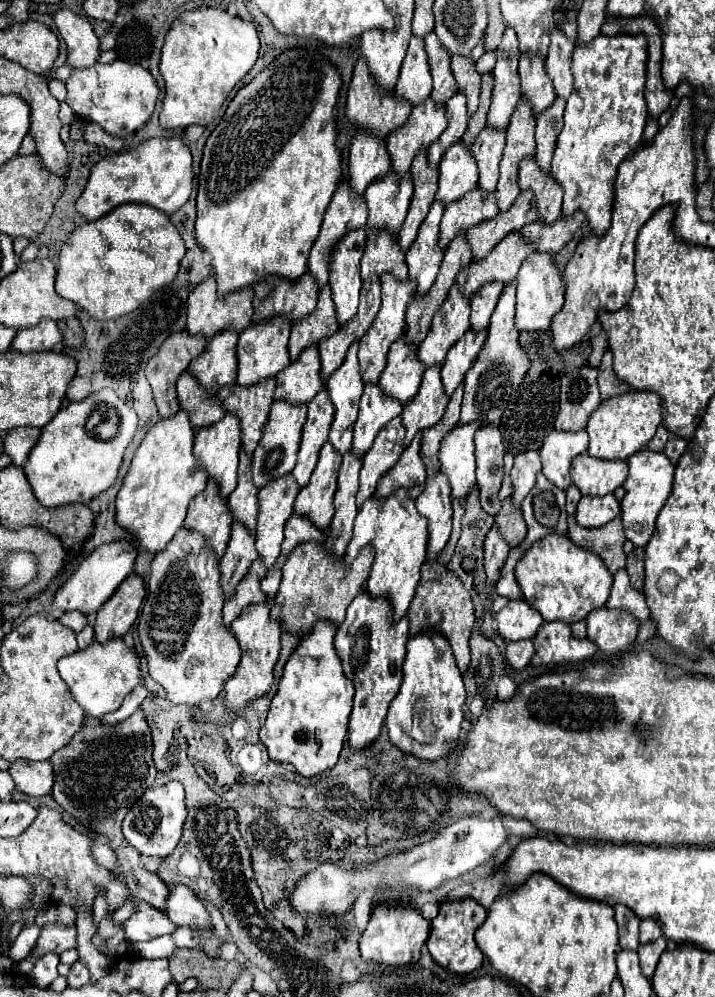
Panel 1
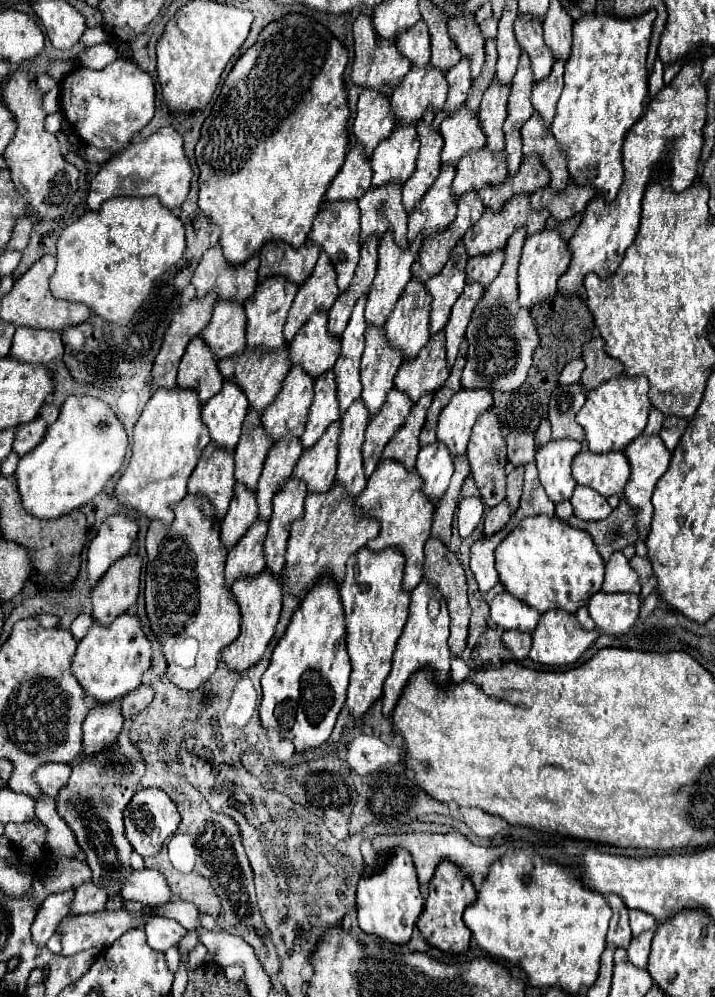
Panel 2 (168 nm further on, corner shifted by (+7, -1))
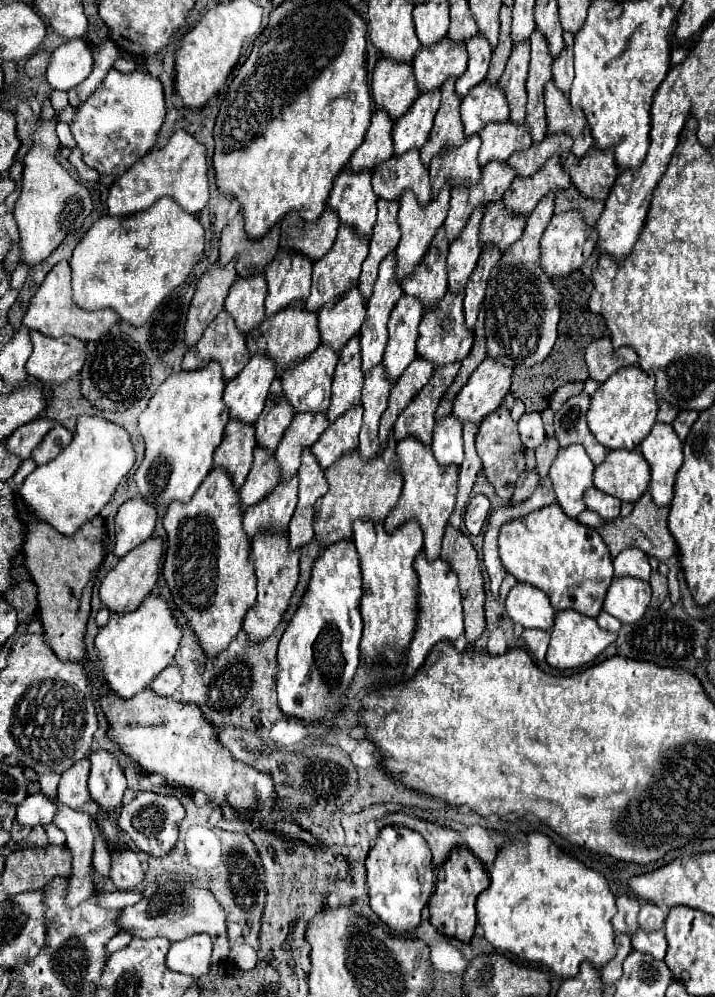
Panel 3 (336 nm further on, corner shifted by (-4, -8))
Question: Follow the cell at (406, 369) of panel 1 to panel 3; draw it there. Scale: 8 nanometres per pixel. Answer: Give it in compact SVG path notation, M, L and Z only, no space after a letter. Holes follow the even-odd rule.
M441 229L441 235L433 239L433 247L429 249L429 255L425 255L425 263L417 267L417 275L409 279L409 283L403 283L403 295L411 295L423 305L423 313L431 313L437 309L439 301L447 295L447 267L445 257L449 251L449 243L445 243L445 231Z

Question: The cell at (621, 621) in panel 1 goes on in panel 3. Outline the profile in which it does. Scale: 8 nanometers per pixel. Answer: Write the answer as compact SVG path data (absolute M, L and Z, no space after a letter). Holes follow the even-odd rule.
M613 579L603 609L621 623L637 623L645 615L649 601L649 583L641 583L639 579Z

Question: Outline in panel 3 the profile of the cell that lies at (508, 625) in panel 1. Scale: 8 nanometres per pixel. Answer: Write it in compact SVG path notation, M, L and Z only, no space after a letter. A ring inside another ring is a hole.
M517 583L505 601L507 613L515 625L523 629L545 629L553 627L555 609L551 607L545 593L537 591L533 585Z

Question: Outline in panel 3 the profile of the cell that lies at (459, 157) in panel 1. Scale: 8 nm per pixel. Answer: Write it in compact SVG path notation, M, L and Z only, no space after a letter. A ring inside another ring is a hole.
M487 81L473 87L469 95L461 103L461 121L465 127L465 137L479 133L487 123L505 123L509 119L509 107L505 107L505 95L501 95L501 87L489 87Z

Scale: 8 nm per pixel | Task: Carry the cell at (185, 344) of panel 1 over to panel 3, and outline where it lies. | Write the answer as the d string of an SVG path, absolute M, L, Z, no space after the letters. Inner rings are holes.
M229 263L229 267L213 265L207 273L203 273L203 277L197 283L195 295L191 299L191 309L187 313L187 325L185 325L187 349L195 347L205 327L223 311L225 297L235 279L237 273L233 271L233 263Z

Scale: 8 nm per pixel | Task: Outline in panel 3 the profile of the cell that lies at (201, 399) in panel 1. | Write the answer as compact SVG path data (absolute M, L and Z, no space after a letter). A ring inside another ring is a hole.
M227 311L213 319L199 343L191 351L187 351L183 365L201 369L201 365L211 361L217 361L221 365L225 383L229 383L249 363L245 337L237 331Z

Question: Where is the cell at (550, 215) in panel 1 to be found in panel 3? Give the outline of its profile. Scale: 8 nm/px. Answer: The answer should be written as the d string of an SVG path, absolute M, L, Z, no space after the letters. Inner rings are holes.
M553 81L545 87L545 113L547 113L547 135L555 133L569 133L573 137L573 155L583 159L587 151L595 145L593 137L589 135L589 125L581 111L573 111L569 107L569 97L561 95Z

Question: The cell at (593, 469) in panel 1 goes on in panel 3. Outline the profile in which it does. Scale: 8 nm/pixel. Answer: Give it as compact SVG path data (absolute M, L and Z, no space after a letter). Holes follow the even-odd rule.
M625 449L609 451L605 461L601 465L597 465L595 471L593 471L593 485L597 489L601 489L603 493L609 493L611 497L617 497L619 501L635 503L647 491L649 465L647 465L645 457L639 451L625 451Z

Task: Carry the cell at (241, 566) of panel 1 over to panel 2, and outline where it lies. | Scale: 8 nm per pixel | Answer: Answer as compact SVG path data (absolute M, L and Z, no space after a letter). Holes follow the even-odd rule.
M236 482L230 508L220 522L222 544L226 548L232 548L246 534L246 530L252 526L256 516L258 516L258 504L254 492L250 492L244 484Z

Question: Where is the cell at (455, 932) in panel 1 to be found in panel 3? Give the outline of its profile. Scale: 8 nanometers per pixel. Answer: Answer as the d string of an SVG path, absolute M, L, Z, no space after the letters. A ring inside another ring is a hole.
M457 847L453 855L445 861L445 867L439 871L439 881L435 885L433 899L429 899L429 913L431 925L443 933L445 937L459 939L461 943L469 943L475 935L475 899L489 887L489 873L481 865L481 861L465 847Z

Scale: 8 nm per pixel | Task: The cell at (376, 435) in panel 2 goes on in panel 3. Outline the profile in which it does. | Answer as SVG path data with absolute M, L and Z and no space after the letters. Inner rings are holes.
M415 359L411 367L405 369L405 375L401 375L401 379L397 381L397 387L391 389L389 405L379 425L379 453L383 453L397 417L417 397L417 393L429 383L431 373L433 373L433 367L429 367L429 363L421 363L421 359Z

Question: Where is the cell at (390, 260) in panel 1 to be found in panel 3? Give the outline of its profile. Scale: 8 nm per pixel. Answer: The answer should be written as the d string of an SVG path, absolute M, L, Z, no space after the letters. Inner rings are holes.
M413 151L413 155L401 155L401 159L391 157L385 167L377 167L373 191L383 201L399 201L405 191L413 191L417 203L425 207L429 203L429 171L421 167L419 153Z

